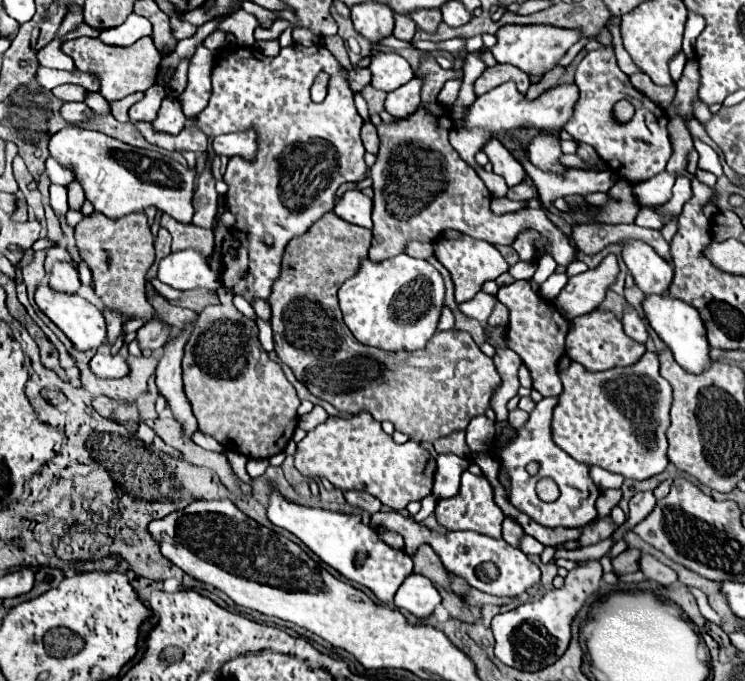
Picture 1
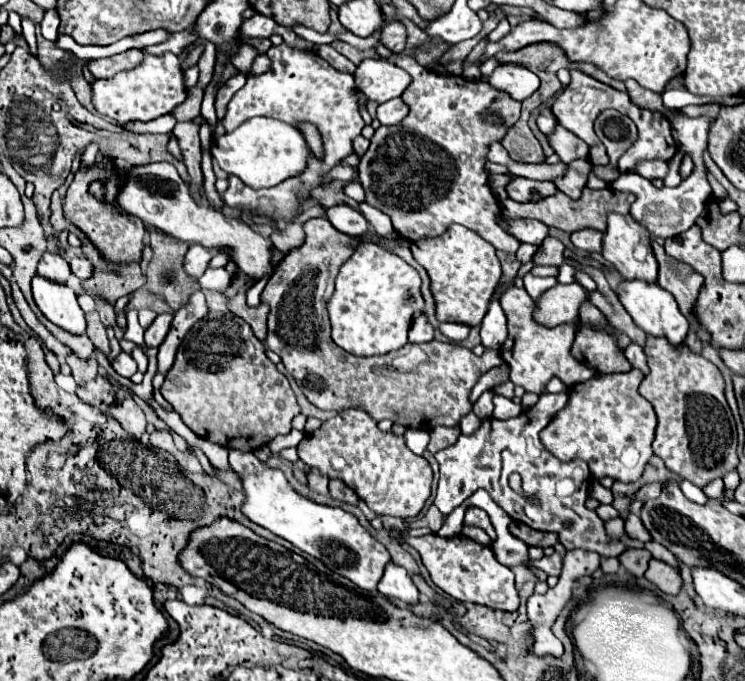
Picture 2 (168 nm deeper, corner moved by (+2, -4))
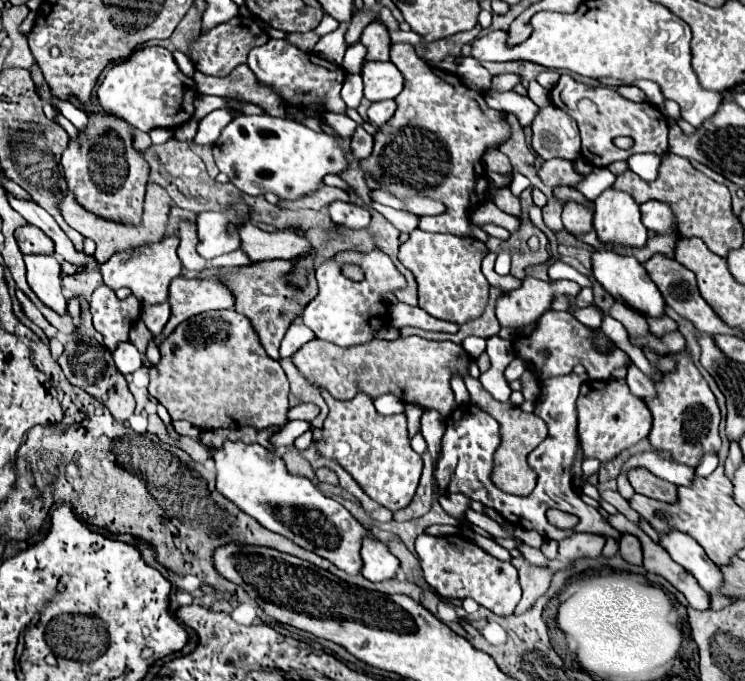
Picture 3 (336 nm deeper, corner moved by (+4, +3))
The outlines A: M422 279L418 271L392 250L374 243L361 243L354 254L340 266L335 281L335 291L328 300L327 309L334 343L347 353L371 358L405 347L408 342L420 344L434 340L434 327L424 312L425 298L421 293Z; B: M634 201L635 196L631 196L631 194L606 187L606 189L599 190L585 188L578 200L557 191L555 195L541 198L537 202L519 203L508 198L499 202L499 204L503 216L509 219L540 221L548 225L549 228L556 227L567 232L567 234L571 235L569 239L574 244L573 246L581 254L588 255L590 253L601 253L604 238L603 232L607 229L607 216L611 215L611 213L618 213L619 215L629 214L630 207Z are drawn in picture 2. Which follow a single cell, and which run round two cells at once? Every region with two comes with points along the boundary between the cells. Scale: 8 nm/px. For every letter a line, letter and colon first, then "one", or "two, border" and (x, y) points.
A: two, border (422, 313), (419, 313), (411, 322), (407, 334), (409, 341)
B: two, border (602, 232), (591, 227), (585, 227), (574, 230), (570, 234)

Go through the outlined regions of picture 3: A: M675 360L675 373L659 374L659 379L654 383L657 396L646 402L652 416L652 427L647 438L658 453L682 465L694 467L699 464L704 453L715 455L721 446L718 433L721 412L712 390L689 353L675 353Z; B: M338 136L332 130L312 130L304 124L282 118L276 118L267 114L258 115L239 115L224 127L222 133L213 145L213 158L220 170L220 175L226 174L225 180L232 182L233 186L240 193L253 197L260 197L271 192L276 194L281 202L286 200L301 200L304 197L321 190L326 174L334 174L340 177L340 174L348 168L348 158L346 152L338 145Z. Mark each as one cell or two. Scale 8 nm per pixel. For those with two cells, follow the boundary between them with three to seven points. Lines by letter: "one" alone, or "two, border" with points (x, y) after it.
A: one
B: one

